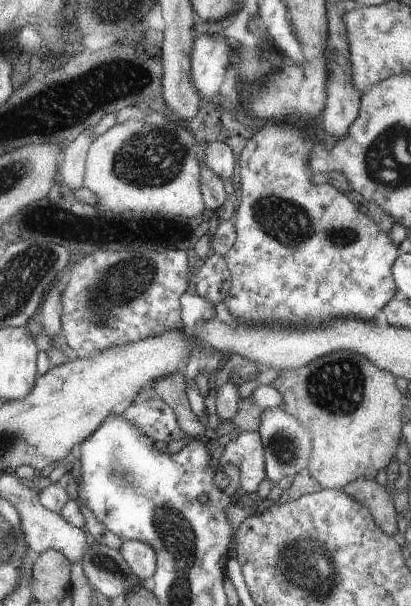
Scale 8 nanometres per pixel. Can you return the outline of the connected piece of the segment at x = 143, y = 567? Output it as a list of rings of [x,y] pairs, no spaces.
[[[123,540],[117,559],[127,569],[132,579],[147,580],[155,574],[156,554],[145,543]]]

